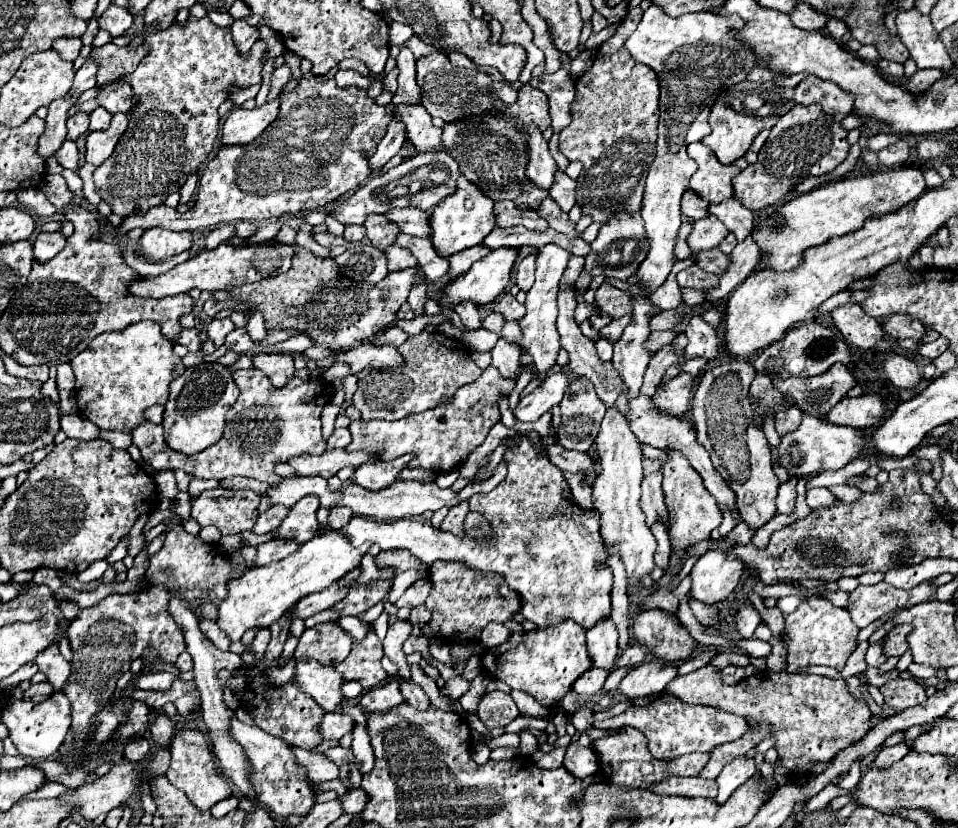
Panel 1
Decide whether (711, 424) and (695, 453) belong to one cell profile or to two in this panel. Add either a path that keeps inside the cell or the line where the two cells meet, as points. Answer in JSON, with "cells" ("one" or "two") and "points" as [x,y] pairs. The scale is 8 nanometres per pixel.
{"cells":"two","points":[[689,419],[695,428],[698,442],[708,451],[714,468],[724,478],[726,484],[736,493],[736,506],[741,519]]}

